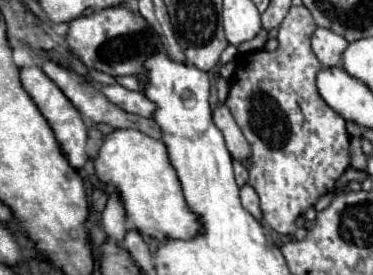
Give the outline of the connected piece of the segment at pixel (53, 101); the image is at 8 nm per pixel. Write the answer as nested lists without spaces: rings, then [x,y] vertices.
[[[33,66],[33,68],[21,68],[21,84],[23,84],[23,88],[29,92],[29,96],[33,98],[33,102],[37,104],[37,108],[41,110],[41,114],[47,118],[47,122],[49,122],[49,126],[53,128],[53,132],[55,132],[55,138],[57,138],[57,142],[61,144],[61,150],[63,150],[63,154],[67,156],[67,160],[69,160],[69,164],[75,168],[75,170],[79,170],[85,162],[87,162],[87,150],[85,150],[85,146],[87,146],[87,128],[85,128],[85,124],[83,124],[83,120],[81,120],[81,114],[77,112],[77,108],[69,102],[69,98],[59,90],[59,86],[51,80],[51,78],[47,78],[43,72],[41,72],[41,68],[37,68],[37,66]]]

